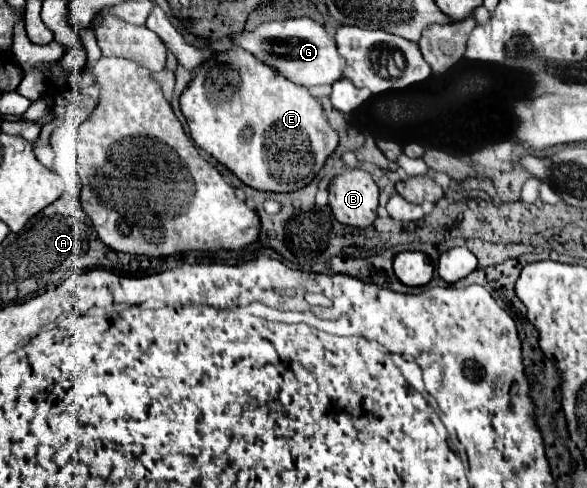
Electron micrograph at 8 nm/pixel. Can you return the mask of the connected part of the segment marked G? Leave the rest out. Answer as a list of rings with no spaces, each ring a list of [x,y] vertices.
[[[309,17],[263,23],[255,31],[237,33],[235,41],[239,43],[239,47],[251,51],[257,59],[275,67],[281,75],[289,77],[291,81],[297,81],[299,85],[333,85],[335,81],[343,79],[345,63],[337,53],[335,37],[323,25]]]

